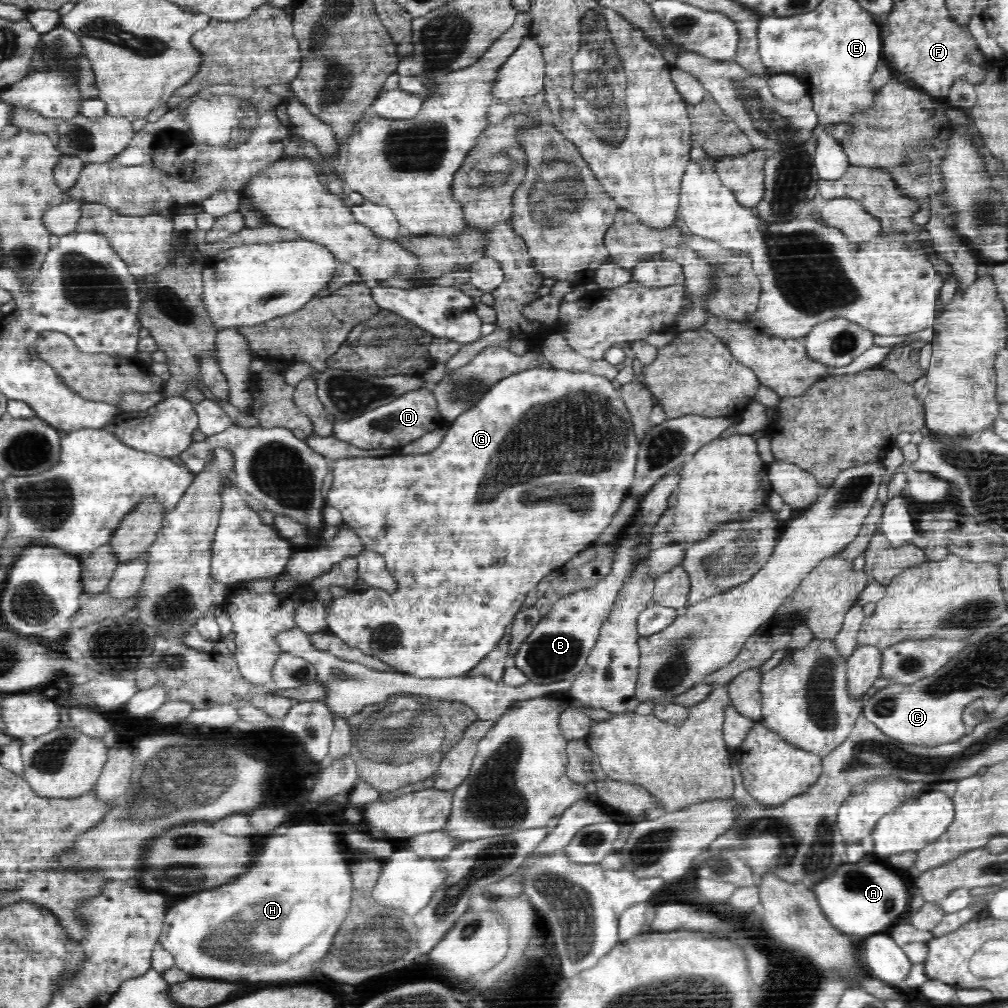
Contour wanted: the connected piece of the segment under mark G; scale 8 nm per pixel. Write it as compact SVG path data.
M534 368L514 374L490 388L473 409L450 422L446 436L430 454L335 459L331 464L332 488L328 490L325 502L342 512L343 522L356 530L365 548L384 557L396 588L388 593L388 598L380 598L381 588L374 587L368 587L362 596L356 596L356 592L350 590L344 596L333 598L332 606L326 609L328 630L348 646L358 647L364 654L377 658L398 673L418 678L463 676L498 646L506 628L514 623L528 592L552 570L562 570L568 560L593 546L598 536L610 526L613 514L628 495L635 478L639 442L631 421L621 389L614 389L608 378L588 372Z

